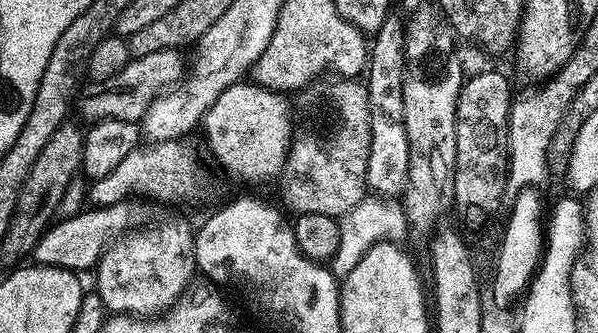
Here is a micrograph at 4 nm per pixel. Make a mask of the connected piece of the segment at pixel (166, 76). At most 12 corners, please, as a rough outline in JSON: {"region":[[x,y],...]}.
{"region":[[175,48],[133,58],[79,101],[88,122],[143,121],[185,79]]}

